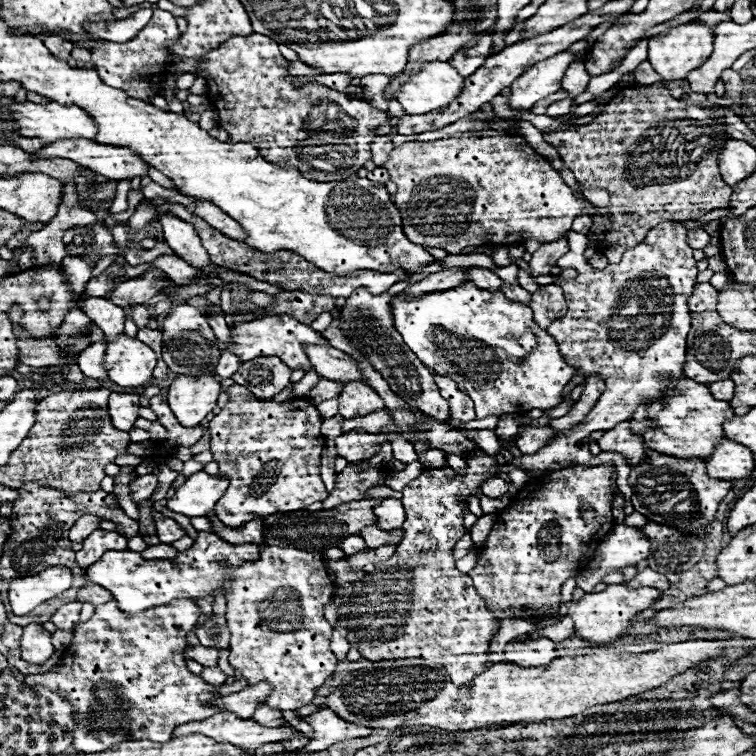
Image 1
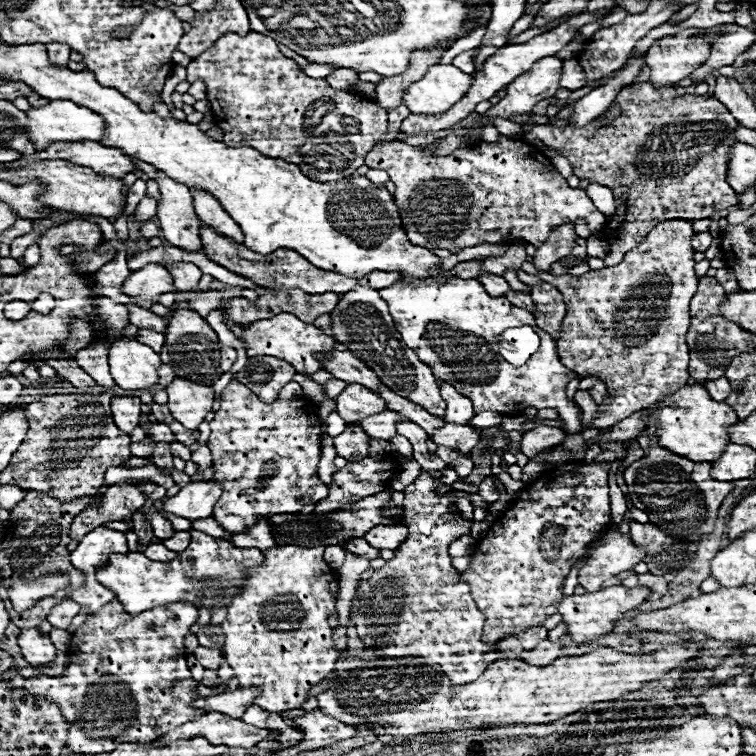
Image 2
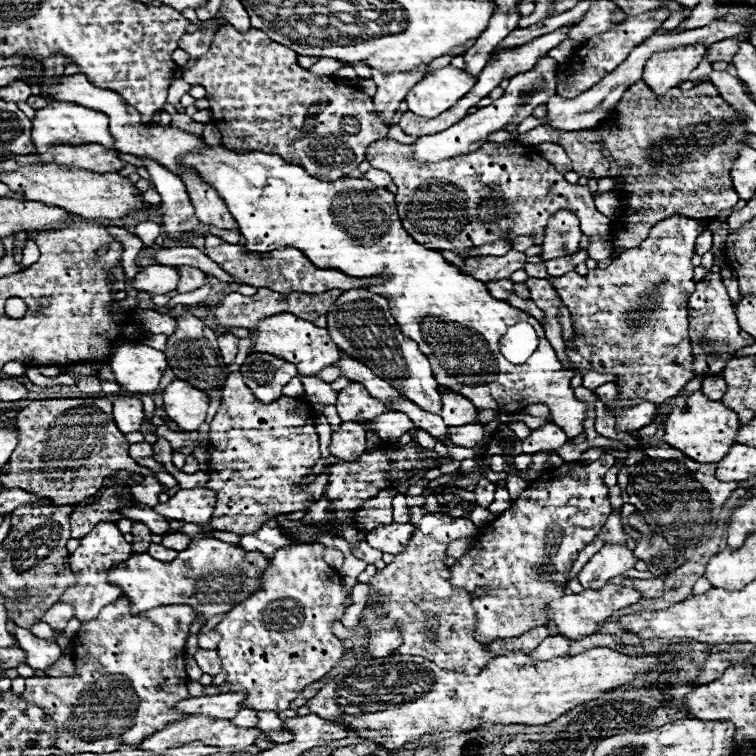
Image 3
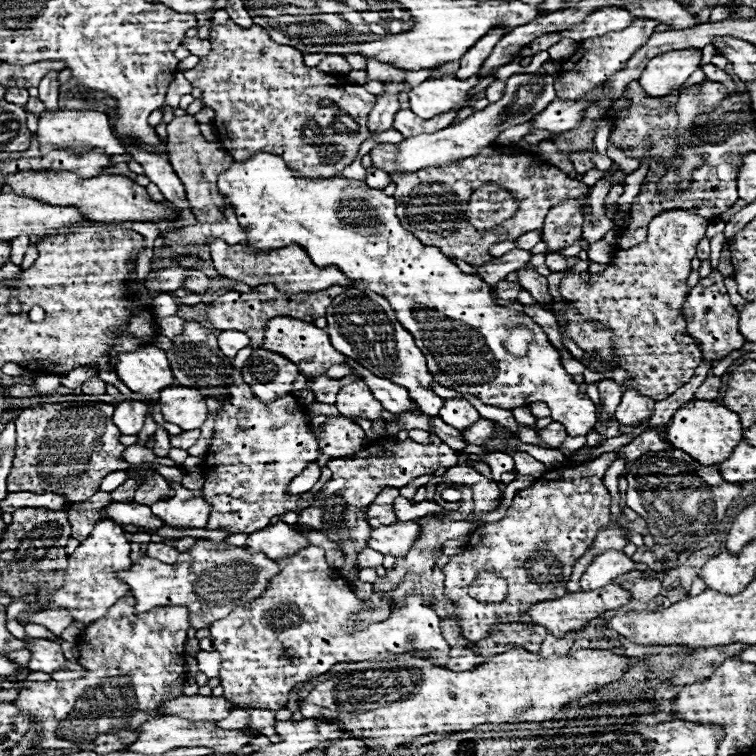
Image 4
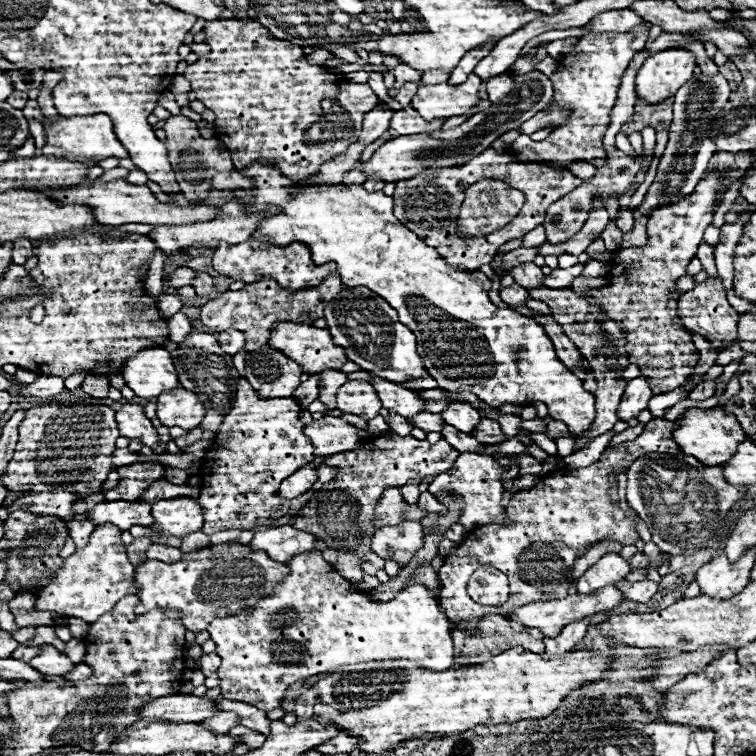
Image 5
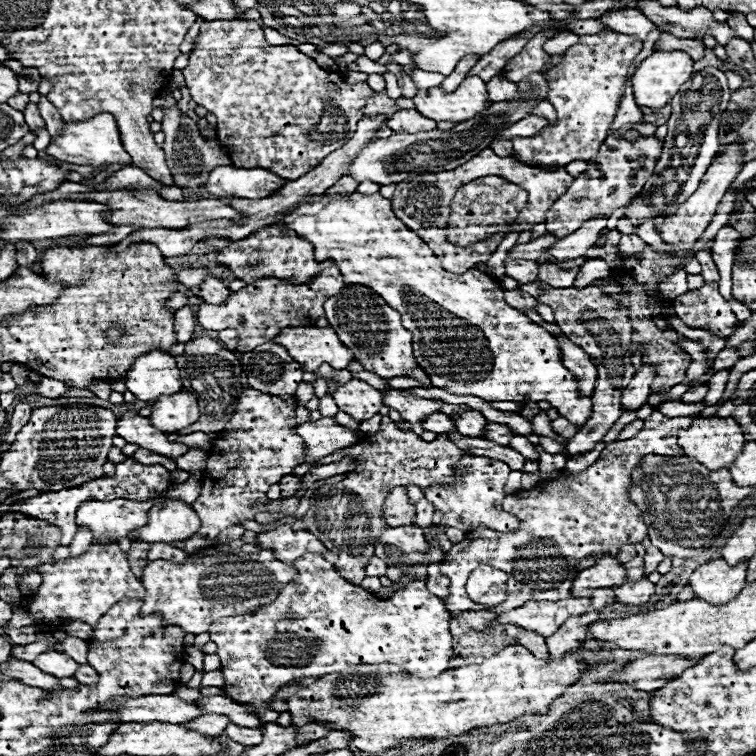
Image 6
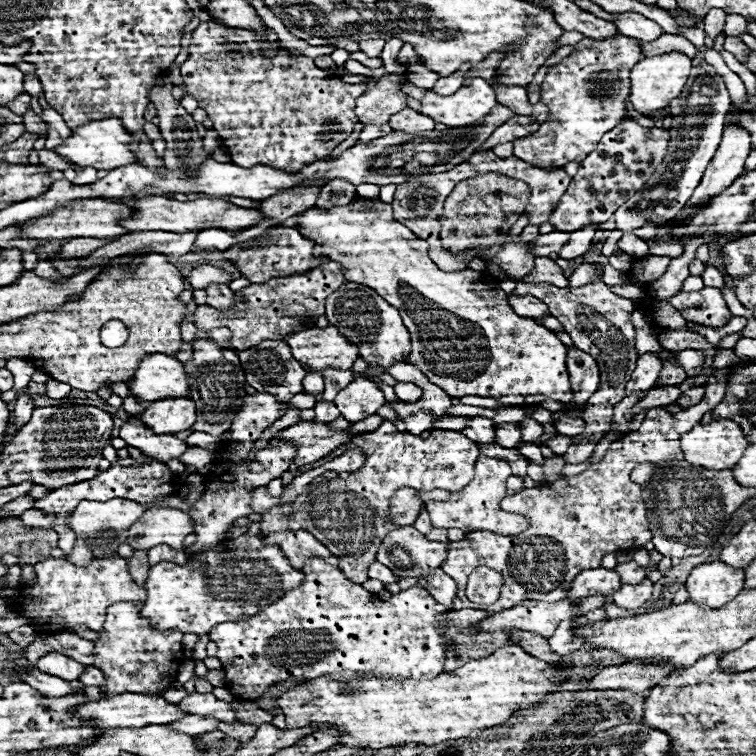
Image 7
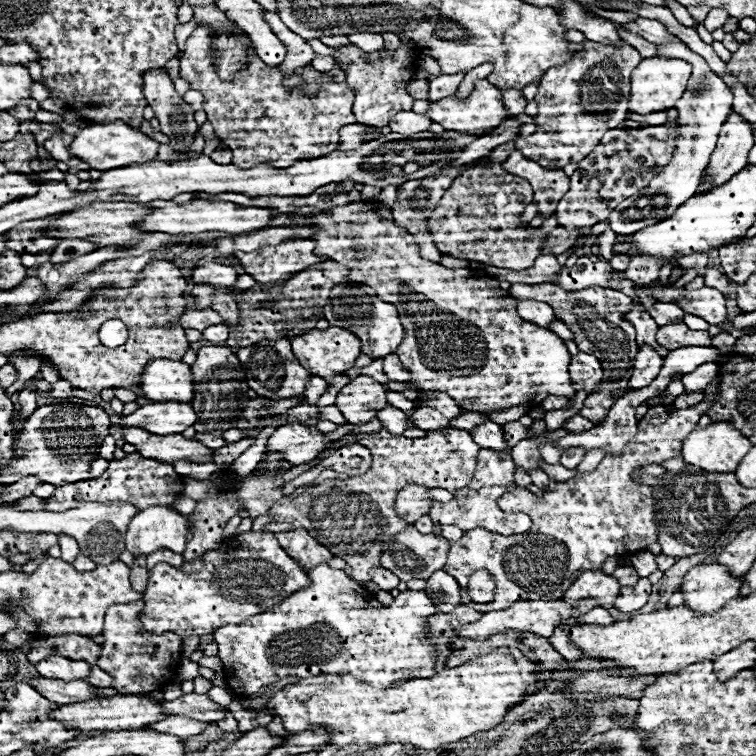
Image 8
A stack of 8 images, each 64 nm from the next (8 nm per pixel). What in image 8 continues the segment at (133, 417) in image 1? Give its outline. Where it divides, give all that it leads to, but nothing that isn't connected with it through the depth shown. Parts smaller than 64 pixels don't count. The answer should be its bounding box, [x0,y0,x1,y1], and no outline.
[124,428,214,464]

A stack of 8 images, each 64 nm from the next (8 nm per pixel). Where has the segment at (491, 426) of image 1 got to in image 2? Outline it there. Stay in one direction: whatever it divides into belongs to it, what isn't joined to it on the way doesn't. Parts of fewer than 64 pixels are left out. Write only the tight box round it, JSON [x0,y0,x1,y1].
[469,411,502,430]

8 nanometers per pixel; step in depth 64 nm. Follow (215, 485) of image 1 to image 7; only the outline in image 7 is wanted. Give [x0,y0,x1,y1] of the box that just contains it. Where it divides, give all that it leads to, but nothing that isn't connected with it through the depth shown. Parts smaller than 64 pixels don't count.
[126,506,194,550]

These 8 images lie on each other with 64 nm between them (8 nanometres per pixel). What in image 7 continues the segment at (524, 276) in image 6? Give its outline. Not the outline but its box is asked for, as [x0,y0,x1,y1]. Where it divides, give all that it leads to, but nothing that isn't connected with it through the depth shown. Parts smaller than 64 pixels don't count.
[438,174,534,278]

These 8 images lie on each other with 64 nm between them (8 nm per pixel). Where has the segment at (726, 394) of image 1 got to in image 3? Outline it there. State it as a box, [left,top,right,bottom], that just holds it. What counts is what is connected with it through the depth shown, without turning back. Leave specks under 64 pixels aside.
[700,376,726,400]

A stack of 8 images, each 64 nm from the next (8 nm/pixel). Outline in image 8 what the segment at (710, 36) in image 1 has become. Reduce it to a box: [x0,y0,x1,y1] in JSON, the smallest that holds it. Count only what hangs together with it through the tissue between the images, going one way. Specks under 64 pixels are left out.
[628,58,690,114]

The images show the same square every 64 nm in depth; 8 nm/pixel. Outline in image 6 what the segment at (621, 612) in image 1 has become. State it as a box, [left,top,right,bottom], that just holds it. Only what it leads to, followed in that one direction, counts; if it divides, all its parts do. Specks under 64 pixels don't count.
[492,588,614,638]

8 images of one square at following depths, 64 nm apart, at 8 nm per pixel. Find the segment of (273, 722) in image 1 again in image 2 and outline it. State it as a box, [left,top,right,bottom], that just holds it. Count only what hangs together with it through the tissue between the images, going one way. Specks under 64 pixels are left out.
[240,706,268,728]

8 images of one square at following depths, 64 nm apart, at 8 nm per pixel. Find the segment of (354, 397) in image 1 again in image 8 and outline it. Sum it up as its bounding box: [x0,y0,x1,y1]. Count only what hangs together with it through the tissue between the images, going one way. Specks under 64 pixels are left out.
[336,376,386,424]

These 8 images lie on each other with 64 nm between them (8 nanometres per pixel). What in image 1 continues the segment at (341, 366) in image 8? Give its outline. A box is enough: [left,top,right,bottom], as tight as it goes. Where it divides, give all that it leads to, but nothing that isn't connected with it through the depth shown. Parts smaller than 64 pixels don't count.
[224,314,328,372]

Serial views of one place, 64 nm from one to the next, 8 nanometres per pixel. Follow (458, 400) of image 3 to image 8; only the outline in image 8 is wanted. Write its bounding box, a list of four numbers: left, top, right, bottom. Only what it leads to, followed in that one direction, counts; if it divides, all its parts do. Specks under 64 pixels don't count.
[472,422,510,452]

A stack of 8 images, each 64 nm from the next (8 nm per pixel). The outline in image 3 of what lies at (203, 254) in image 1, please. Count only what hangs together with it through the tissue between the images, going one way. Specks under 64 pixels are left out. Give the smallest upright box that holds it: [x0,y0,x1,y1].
[140,158,200,240]

